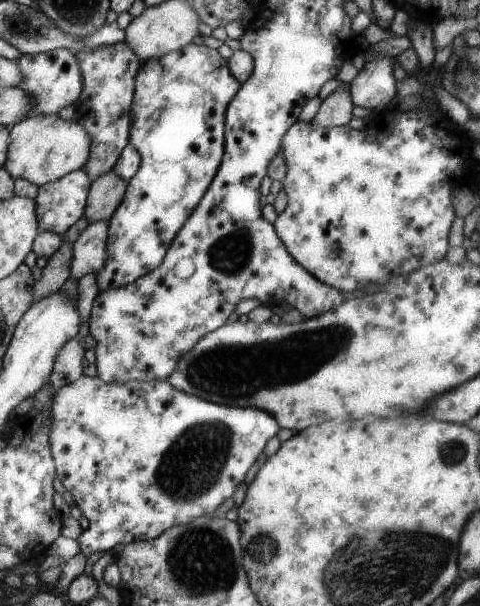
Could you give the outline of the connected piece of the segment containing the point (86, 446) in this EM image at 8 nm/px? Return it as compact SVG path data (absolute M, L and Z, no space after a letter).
M81 374L73 383L60 387L51 404L51 417L53 419L50 433L50 448L58 465L59 477L63 487L73 495L75 506L89 520L89 527L81 532L76 539L79 542L81 552L89 557L95 551L111 551L117 543L134 541L149 541L162 535L171 525L187 523L201 515L213 515L213 511L221 505L221 499L231 497L231 493L237 489L237 485L245 479L245 473L249 471L251 463L257 461L263 447L267 445L267 439L271 439L279 431L279 423L275 423L273 415L257 408L242 408L216 404L203 398L175 389L167 380L139 381L133 380L119 385L119 383L104 382L98 375L94 377Z

